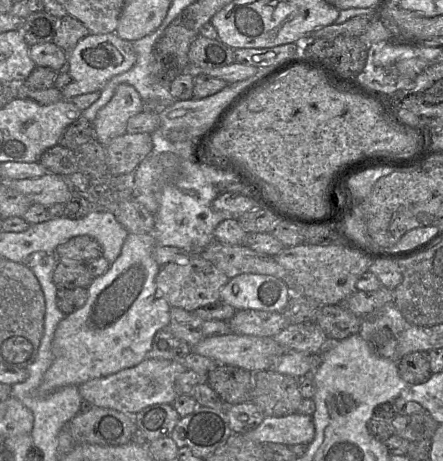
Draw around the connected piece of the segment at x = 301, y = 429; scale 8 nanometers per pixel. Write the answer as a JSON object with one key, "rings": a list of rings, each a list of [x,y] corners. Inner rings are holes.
{"rings":[[[295,412],[283,417],[265,417],[256,428],[244,433],[244,436],[261,445],[309,445],[315,436],[315,425],[312,416]]]}

